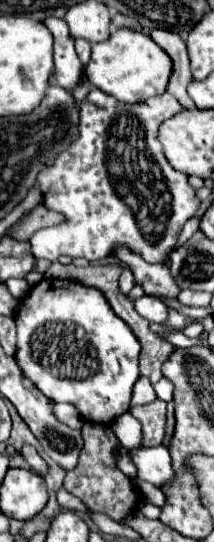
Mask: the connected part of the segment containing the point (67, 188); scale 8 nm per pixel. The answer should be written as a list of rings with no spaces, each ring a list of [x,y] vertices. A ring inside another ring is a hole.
[[[92,87],[88,97],[80,103],[78,139],[72,141],[72,145],[64,149],[60,157],[56,157],[56,163],[50,169],[44,169],[38,177],[44,207],[64,213],[66,219],[64,225],[40,229],[30,237],[34,257],[58,261],[62,255],[72,255],[86,257],[88,261],[98,261],[110,257],[112,249],[128,247],[148,263],[164,263],[168,259],[178,233],[198,209],[198,199],[194,189],[188,185],[186,175],[168,165],[162,147],[156,141],[158,125],[178,111],[182,111],[182,105],[170,93],[152,97],[142,103],[126,105]]]

